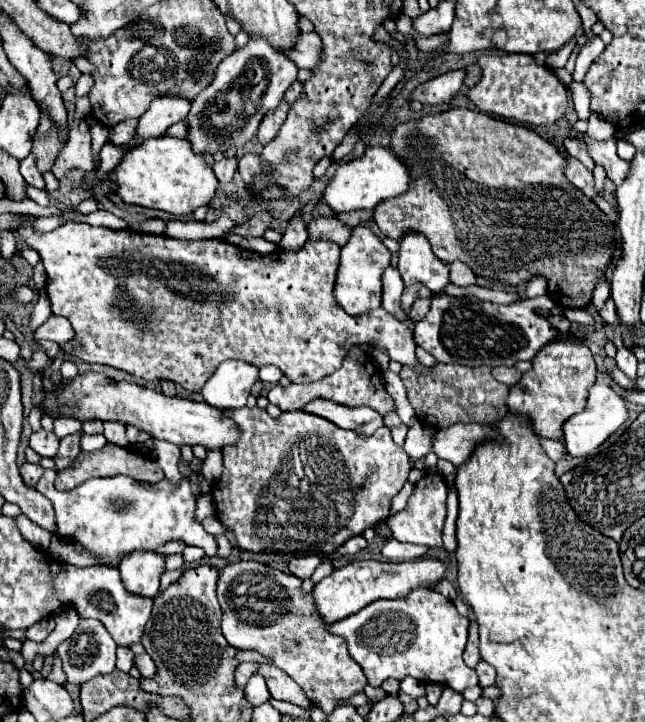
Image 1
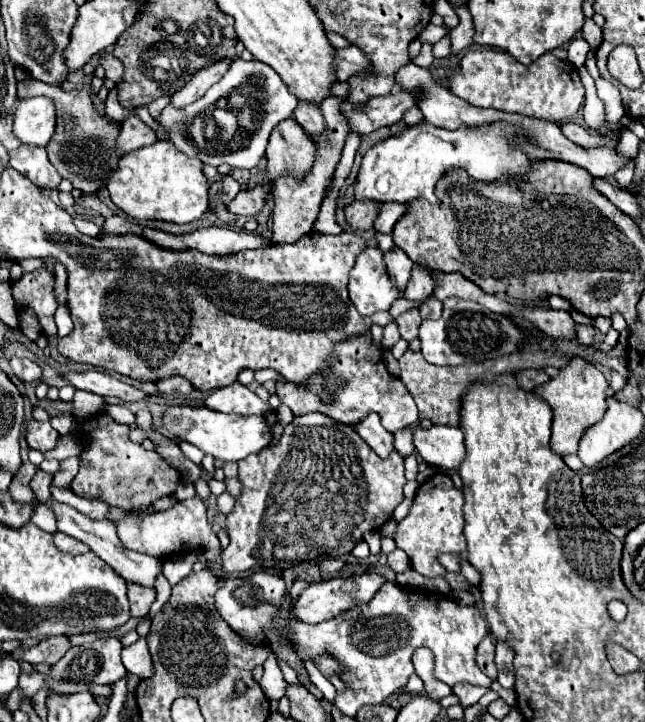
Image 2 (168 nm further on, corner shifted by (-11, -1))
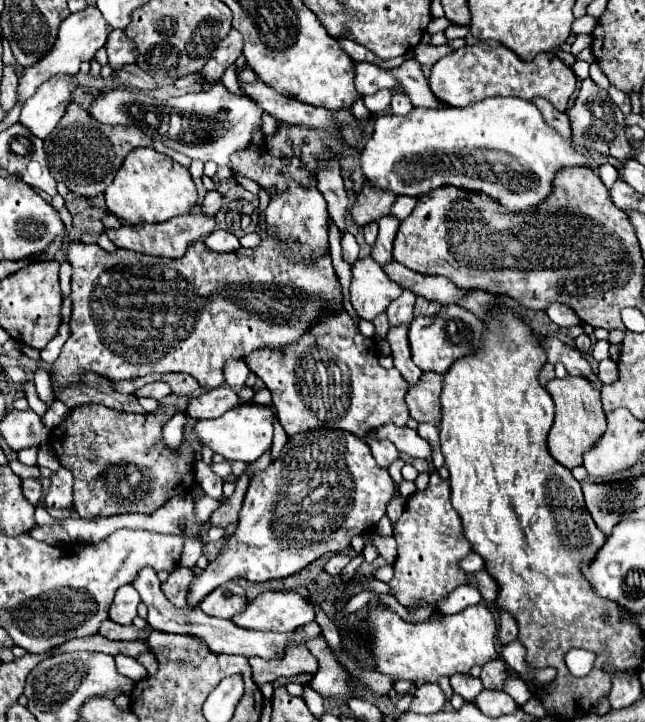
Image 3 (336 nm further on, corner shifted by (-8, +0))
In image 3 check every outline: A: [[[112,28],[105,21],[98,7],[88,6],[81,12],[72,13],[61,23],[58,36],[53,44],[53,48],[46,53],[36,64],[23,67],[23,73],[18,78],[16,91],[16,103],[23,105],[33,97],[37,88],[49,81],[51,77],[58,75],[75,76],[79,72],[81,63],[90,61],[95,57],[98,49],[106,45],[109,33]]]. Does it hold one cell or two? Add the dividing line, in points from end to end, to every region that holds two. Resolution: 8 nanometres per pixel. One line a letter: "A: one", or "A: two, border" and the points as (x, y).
A: one

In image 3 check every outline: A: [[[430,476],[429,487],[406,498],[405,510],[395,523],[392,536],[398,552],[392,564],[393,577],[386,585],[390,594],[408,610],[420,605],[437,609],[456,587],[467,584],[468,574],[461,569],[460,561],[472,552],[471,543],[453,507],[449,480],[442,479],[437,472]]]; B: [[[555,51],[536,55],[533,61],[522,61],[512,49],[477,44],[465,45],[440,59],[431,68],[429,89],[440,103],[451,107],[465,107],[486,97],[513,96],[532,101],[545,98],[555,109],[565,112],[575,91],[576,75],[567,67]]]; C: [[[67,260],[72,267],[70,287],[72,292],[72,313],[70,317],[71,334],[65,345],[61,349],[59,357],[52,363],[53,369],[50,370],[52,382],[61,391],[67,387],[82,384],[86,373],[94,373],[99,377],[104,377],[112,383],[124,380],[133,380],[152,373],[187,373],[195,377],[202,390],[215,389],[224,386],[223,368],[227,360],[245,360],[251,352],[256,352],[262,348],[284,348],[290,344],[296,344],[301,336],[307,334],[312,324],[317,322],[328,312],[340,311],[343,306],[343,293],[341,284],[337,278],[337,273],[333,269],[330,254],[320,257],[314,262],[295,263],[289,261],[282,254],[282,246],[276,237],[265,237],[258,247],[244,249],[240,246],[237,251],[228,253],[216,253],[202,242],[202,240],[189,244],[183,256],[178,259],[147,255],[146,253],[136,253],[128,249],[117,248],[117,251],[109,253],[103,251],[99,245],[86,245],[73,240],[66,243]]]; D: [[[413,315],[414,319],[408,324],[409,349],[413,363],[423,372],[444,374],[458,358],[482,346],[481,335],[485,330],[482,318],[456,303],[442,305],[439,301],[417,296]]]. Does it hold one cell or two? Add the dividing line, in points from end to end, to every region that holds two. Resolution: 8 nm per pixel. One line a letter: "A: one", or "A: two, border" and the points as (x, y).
A: one
B: one
C: one
D: two, border (444, 306), (432, 316), (419, 315), (414, 317)

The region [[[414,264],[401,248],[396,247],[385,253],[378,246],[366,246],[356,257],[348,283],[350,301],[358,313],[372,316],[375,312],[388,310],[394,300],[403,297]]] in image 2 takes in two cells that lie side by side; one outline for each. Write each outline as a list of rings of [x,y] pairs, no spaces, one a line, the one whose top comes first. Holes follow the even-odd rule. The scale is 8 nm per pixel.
[[[366,246],[356,257],[350,272],[350,301],[362,316],[386,311],[399,298],[399,290],[388,275],[384,254],[378,246]]]
[[[398,247],[386,252],[384,258],[391,282],[393,282],[397,290],[399,290],[398,296],[403,297],[405,287],[411,277],[412,267],[415,263],[410,260],[410,257],[405,254],[404,250]]]

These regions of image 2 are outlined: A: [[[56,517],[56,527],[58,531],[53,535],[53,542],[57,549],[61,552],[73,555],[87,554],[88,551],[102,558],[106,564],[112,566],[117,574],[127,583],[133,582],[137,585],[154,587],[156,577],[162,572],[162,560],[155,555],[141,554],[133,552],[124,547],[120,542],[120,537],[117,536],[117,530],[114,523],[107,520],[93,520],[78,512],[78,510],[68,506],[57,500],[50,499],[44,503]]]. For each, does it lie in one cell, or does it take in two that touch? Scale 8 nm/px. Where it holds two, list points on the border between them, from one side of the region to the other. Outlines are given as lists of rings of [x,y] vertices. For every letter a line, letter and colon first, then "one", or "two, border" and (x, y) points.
A: two, border (58, 531), (79, 539), (90, 550)

